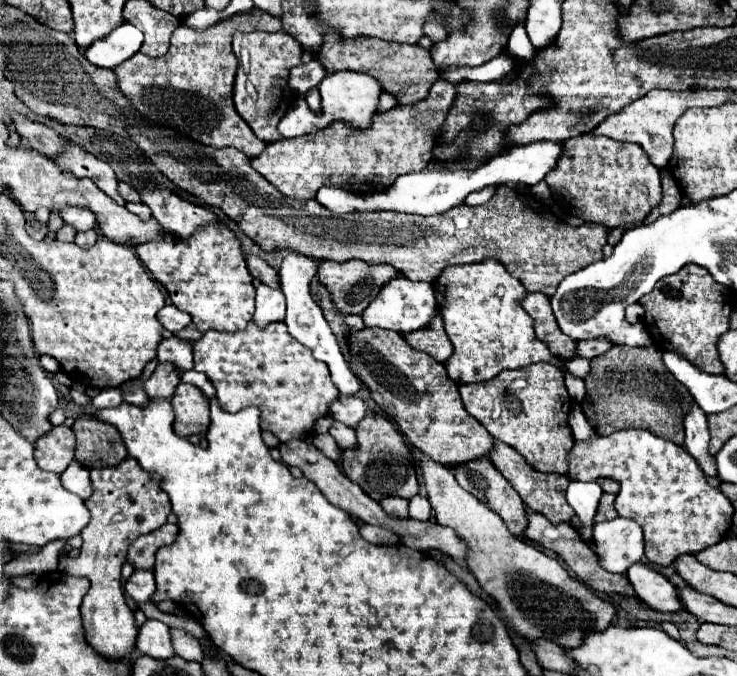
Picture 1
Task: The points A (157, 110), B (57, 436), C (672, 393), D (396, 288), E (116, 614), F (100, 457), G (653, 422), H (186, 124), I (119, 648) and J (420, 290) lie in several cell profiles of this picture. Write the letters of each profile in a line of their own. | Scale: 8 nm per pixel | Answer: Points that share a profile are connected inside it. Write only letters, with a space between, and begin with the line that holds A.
A H
B
C G
D J
E I
F

